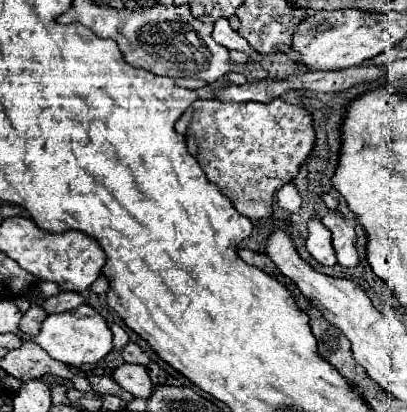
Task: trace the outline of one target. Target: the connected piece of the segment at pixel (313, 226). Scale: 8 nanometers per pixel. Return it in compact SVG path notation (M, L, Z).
M312 215L308 219L308 239L306 239L306 249L308 253L326 267L336 265L336 251L332 247L332 237L330 231L322 225L318 215Z

